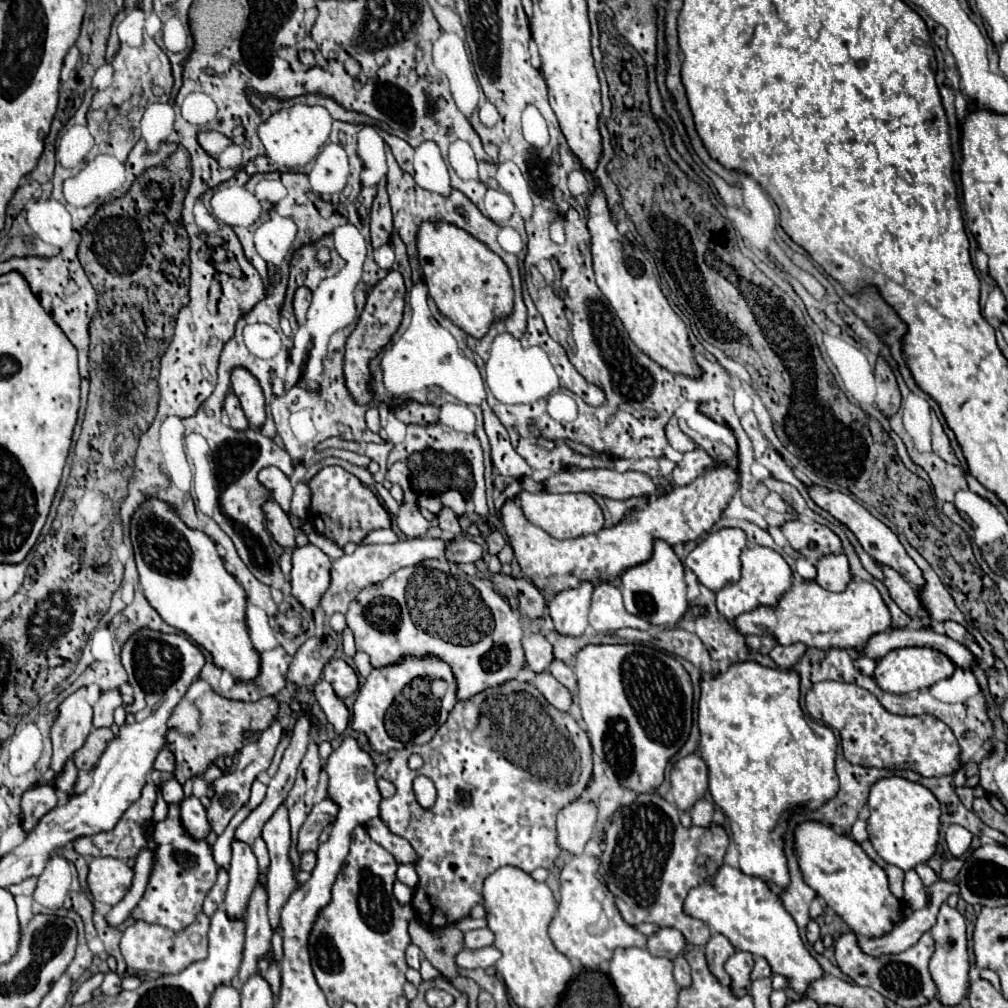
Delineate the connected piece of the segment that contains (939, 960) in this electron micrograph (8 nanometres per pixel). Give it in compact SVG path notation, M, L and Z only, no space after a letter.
M942 903L940 911L938 911L938 921L936 925L930 929L934 941L936 941L936 951L930 959L930 973L934 983L938 985L938 993L940 993L940 1001L944 1005L956 1005L966 989L968 989L968 943L966 943L966 921L964 917L958 913L958 909L950 907L948 903Z

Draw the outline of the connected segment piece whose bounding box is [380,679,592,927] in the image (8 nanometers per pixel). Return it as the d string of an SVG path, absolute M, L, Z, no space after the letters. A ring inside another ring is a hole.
M512 679L498 687L490 687L472 699L458 701L432 741L424 745L408 745L396 751L390 767L382 775L396 787L396 795L392 799L382 799L380 817L392 833L408 839L420 855L414 865L420 881L412 905L424 925L444 927L468 917L470 909L476 903L482 903L480 889L484 877L502 865L516 865L520 869L554 867L554 861L560 855L556 815L564 805L582 795L586 779L592 775L592 749L586 733L576 729L570 737L562 717L564 713L548 705L534 685ZM412 753L418 753L424 759L422 769L412 771L408 767L408 757ZM418 775L432 779L438 791L436 803L430 809L422 809L414 797L412 781Z

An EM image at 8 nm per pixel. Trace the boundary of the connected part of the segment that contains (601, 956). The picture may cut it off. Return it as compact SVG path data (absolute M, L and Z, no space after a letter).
M582 853L572 855L572 859L562 867L560 905L556 917L548 925L548 933L556 949L568 959L580 959L588 969L598 969L598 965L602 961L608 961L618 947L644 947L646 941L646 935L626 925L620 917L614 895L598 879L598 863L598 857Z

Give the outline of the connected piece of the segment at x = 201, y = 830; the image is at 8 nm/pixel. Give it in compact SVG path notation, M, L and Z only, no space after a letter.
M186 797L180 803L180 819L182 825L188 829L188 833L192 833L192 837L206 837L210 831L210 823L206 819L206 809L200 803L198 797Z

